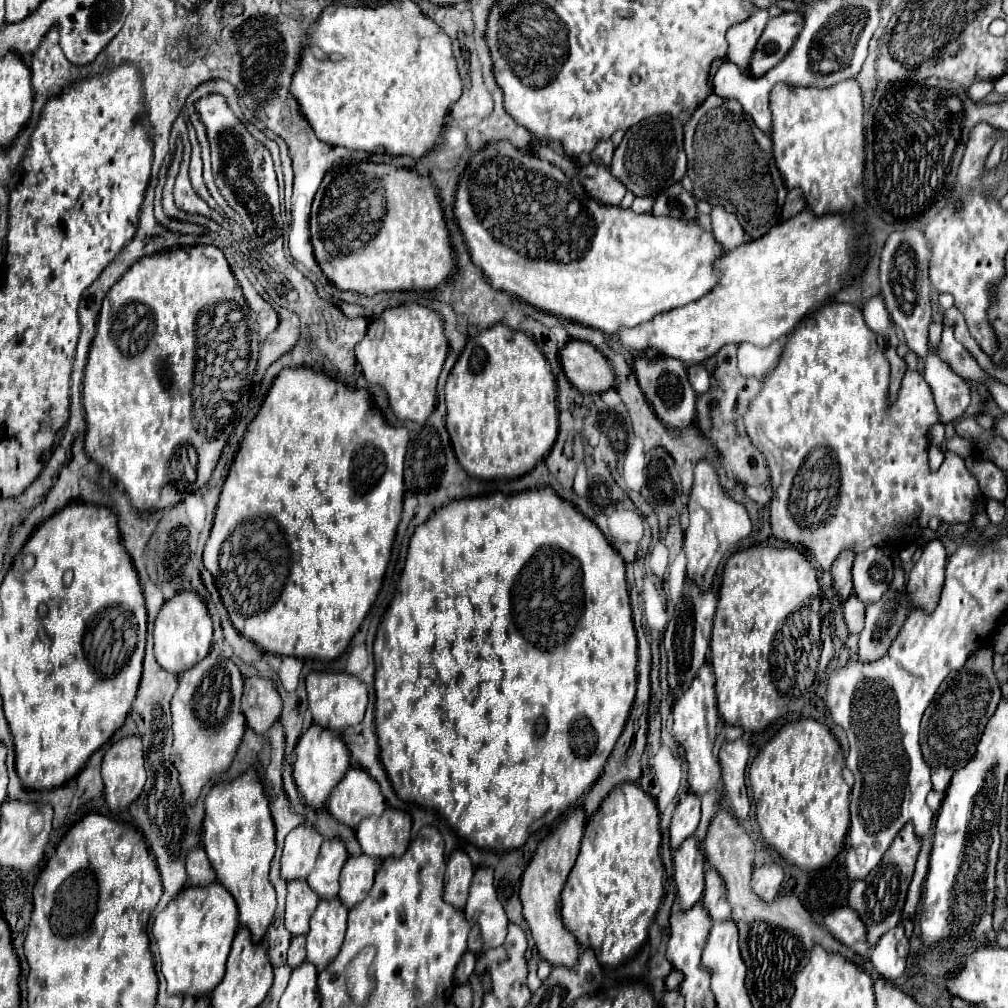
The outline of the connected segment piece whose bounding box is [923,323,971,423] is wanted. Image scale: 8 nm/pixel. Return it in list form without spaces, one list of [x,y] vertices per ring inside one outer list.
[[[933,323],[929,331],[929,355],[925,357],[925,381],[929,383],[937,411],[941,413],[943,423],[955,423],[961,419],[971,403],[969,383],[959,377],[939,355],[941,345],[941,323]]]

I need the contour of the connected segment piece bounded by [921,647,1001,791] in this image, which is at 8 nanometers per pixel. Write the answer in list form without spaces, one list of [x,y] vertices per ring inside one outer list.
[[[989,647],[977,649],[967,659],[965,667],[961,667],[953,675],[947,675],[947,679],[941,683],[937,695],[933,697],[923,715],[921,753],[931,769],[931,783],[935,791],[945,791],[953,773],[971,761],[977,743],[983,735],[983,729],[999,705],[1001,691],[991,665],[993,651]]]

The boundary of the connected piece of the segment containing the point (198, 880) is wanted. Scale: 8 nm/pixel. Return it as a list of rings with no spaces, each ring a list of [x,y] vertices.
[[[195,847],[193,851],[189,851],[185,867],[187,867],[189,885],[209,885],[215,881],[215,871],[213,871],[203,847]]]

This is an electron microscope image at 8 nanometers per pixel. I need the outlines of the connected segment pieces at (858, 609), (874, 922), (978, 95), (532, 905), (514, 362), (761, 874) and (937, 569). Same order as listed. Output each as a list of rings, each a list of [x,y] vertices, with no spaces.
[[[851,593],[849,599],[845,603],[841,603],[841,605],[843,605],[843,615],[845,615],[845,623],[847,623],[849,631],[857,635],[861,631],[861,627],[863,627],[865,603],[861,603],[855,593]]]
[[[909,823],[897,833],[897,839],[891,843],[889,851],[885,851],[885,859],[881,859],[881,863],[873,871],[869,871],[865,879],[857,879],[851,883],[847,903],[859,913],[859,917],[867,925],[867,941],[871,947],[879,941],[883,933],[887,933],[901,921],[907,887],[915,871],[917,853],[919,853],[919,837],[913,831],[913,825]]]
[[[993,81],[973,83],[973,85],[969,87],[969,97],[971,97],[975,103],[979,103],[987,93],[991,93],[991,89],[993,89]]]
[[[575,807],[567,815],[567,819],[537,845],[537,849],[521,877],[521,903],[523,903],[525,921],[531,929],[531,935],[539,949],[539,955],[543,959],[547,959],[551,965],[571,967],[577,961],[577,953],[579,953],[579,945],[577,945],[575,937],[563,925],[561,911],[559,911],[559,893],[565,885],[565,879],[567,879],[575,859],[577,859],[585,823],[587,823],[587,815],[585,815],[583,807]]]
[[[503,323],[469,337],[455,367],[451,369],[445,385],[447,399],[447,431],[457,455],[459,465],[471,477],[479,479],[513,479],[521,477],[535,467],[539,459],[549,453],[557,439],[557,385],[555,375],[545,355],[535,345],[533,337],[509,329]]]
[[[765,863],[753,869],[753,881],[751,881],[753,891],[767,901],[773,901],[777,897],[781,881],[783,881],[783,869],[777,863]]]
[[[933,539],[925,545],[921,559],[913,565],[907,589],[913,599],[913,607],[923,607],[925,611],[933,611],[937,603],[937,595],[941,593],[943,573],[945,573],[945,547],[939,539]]]

